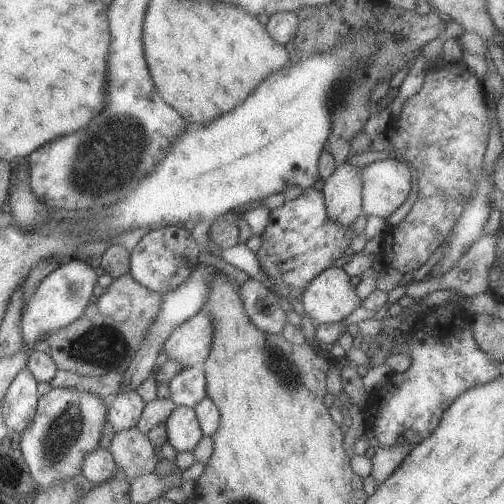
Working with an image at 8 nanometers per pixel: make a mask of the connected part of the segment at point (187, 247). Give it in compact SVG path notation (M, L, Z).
M179 224L160 227L144 234L130 251L130 275L149 290L164 292L175 290L198 265L197 256L200 246L190 234Z

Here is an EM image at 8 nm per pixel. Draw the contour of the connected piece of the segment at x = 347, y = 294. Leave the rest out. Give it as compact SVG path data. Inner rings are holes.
M331 266L321 271L306 285L300 302L306 316L318 323L338 323L361 305L349 275Z

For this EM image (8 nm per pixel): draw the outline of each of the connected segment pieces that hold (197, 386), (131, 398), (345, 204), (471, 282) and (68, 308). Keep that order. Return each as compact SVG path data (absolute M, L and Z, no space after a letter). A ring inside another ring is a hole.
M182 368L167 383L168 397L175 405L193 408L206 397L205 383L202 368Z
M136 391L117 393L113 398L107 400L105 417L116 433L135 427L143 407L143 400Z
M347 160L340 167L335 167L332 173L324 179L322 188L324 205L328 215L344 227L353 223L362 214L362 168L350 165Z
M499 228L492 234L480 236L469 250L443 274L425 279L425 294L431 290L450 288L461 296L484 295L488 289L487 274L494 266Z
M79 259L69 260L44 275L24 302L24 311L20 316L20 331L24 344L31 347L34 342L49 336L66 324L71 324L81 316L93 294L97 277L95 269Z

